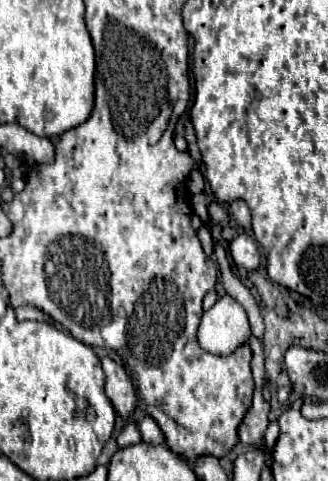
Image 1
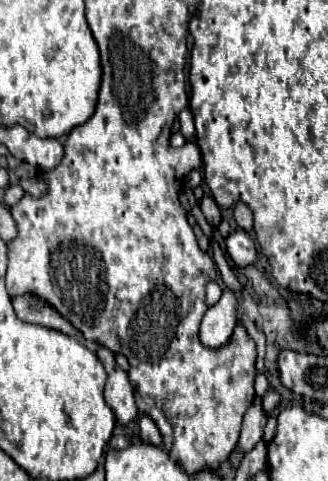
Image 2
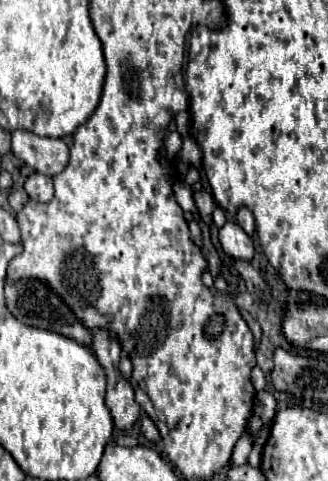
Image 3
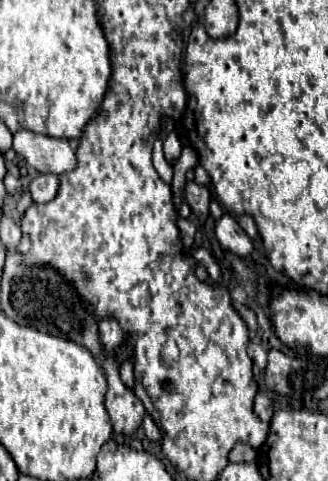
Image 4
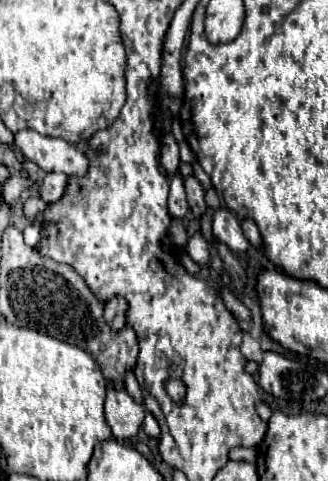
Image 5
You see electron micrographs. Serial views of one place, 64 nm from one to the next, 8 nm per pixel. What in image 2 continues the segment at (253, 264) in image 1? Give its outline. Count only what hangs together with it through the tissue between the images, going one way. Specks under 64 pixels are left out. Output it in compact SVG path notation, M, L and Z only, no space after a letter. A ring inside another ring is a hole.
M234 230L226 238L226 252L234 260L236 266L248 266L256 260L256 246L254 240L244 230Z

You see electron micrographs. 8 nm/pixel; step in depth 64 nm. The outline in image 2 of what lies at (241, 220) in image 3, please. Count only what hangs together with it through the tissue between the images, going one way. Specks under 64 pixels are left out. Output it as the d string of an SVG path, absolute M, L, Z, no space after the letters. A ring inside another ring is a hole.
M236 204L236 208L234 208L234 220L236 220L236 224L240 226L240 228L244 228L246 232L250 232L252 230L252 212L250 212L250 208L246 206L246 204Z

